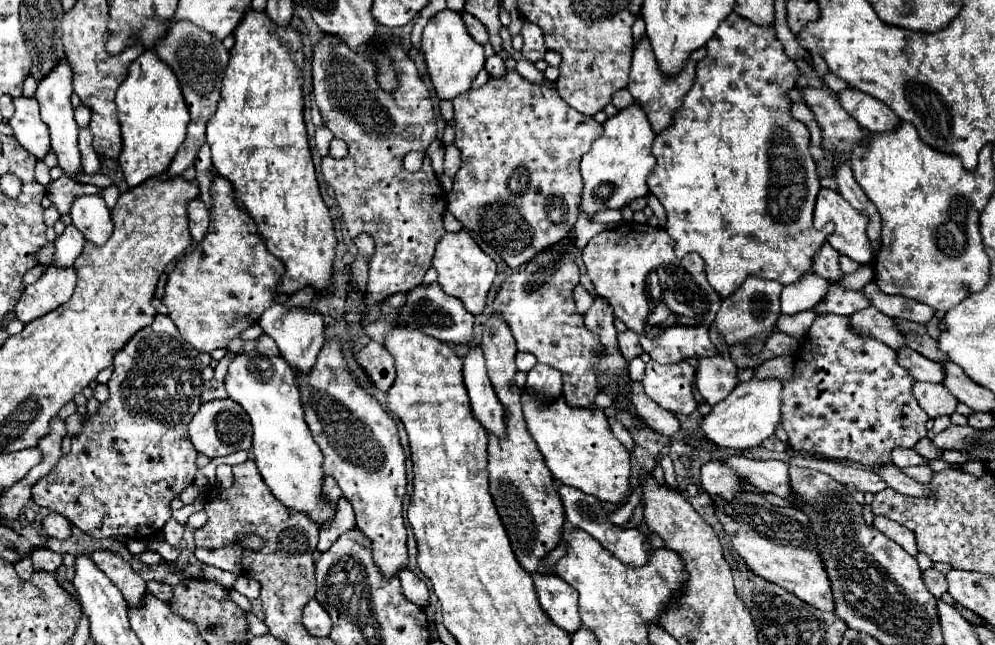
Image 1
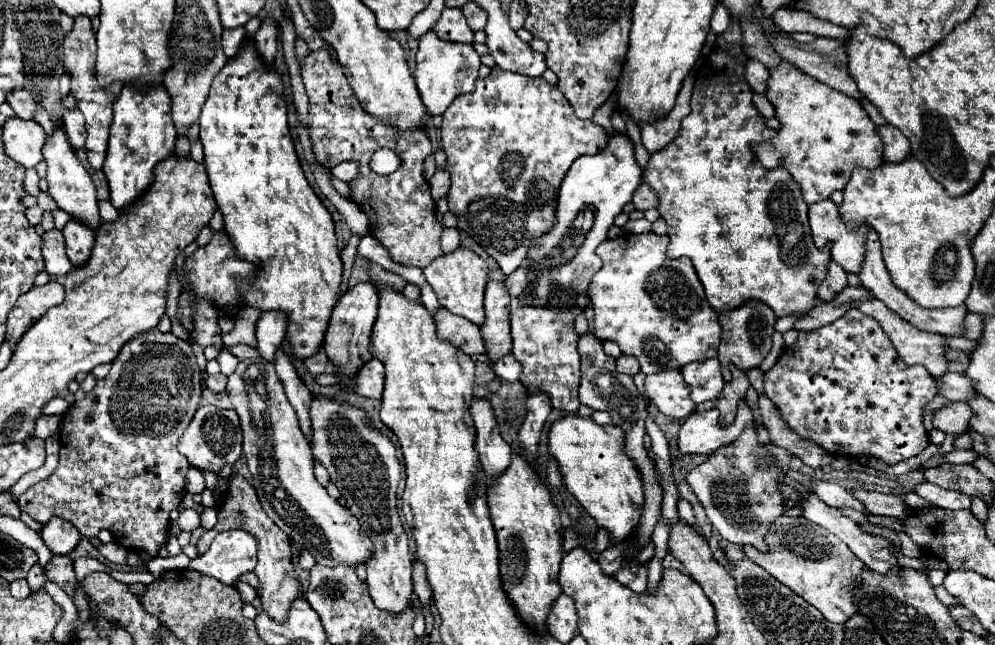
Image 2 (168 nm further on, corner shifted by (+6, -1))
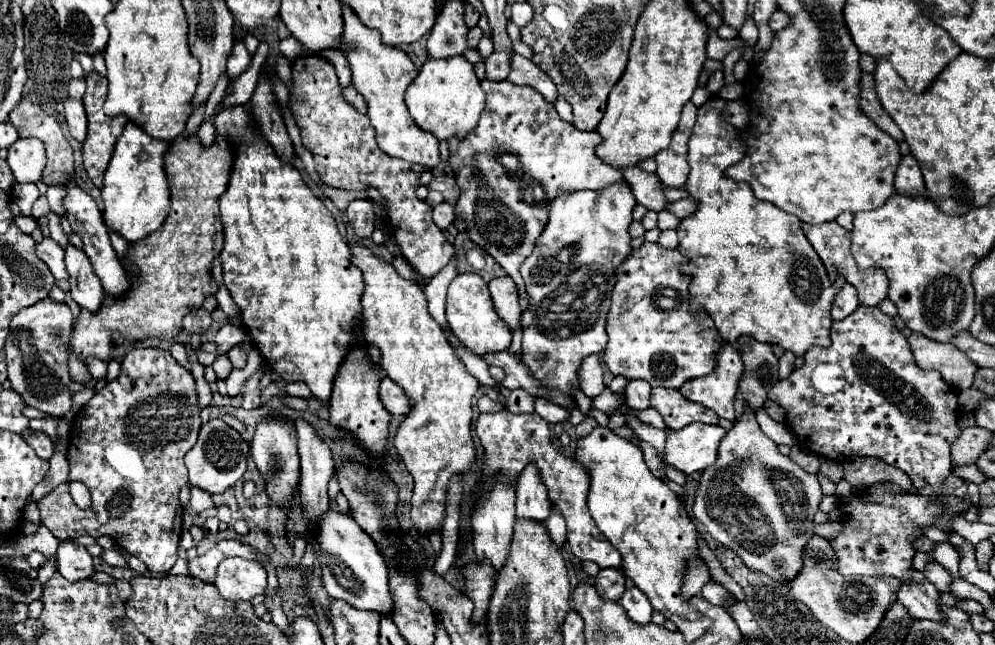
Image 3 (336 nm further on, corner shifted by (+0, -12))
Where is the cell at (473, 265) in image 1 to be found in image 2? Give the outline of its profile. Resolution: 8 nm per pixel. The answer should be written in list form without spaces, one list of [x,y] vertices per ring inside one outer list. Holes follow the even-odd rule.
[[[456,248],[452,254],[442,254],[440,258],[436,258],[422,272],[426,276],[426,282],[436,292],[442,308],[450,310],[452,314],[468,318],[472,324],[478,324],[478,326],[484,324],[484,320],[486,320],[486,316],[484,316],[484,286],[488,280],[488,266],[478,254],[474,254],[468,248]]]

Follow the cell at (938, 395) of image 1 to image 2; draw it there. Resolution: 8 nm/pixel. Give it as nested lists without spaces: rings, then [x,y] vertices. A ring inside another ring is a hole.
[[[950,402],[948,406],[936,410],[934,416],[934,428],[952,434],[952,436],[960,436],[966,434],[970,426],[970,406],[964,402]]]

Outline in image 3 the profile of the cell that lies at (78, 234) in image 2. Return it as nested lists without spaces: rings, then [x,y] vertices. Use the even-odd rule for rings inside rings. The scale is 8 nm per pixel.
[[[68,243],[66,247],[66,269],[70,273],[72,299],[84,309],[98,311],[104,299],[102,283],[94,273],[88,255],[82,249],[74,247],[72,243]]]

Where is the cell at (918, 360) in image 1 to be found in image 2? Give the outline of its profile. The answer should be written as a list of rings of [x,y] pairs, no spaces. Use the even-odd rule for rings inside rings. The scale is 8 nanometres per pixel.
[[[944,374],[936,380],[936,386],[952,402],[970,402],[970,398],[978,394],[974,382],[970,382],[970,378],[966,378],[964,374]]]

